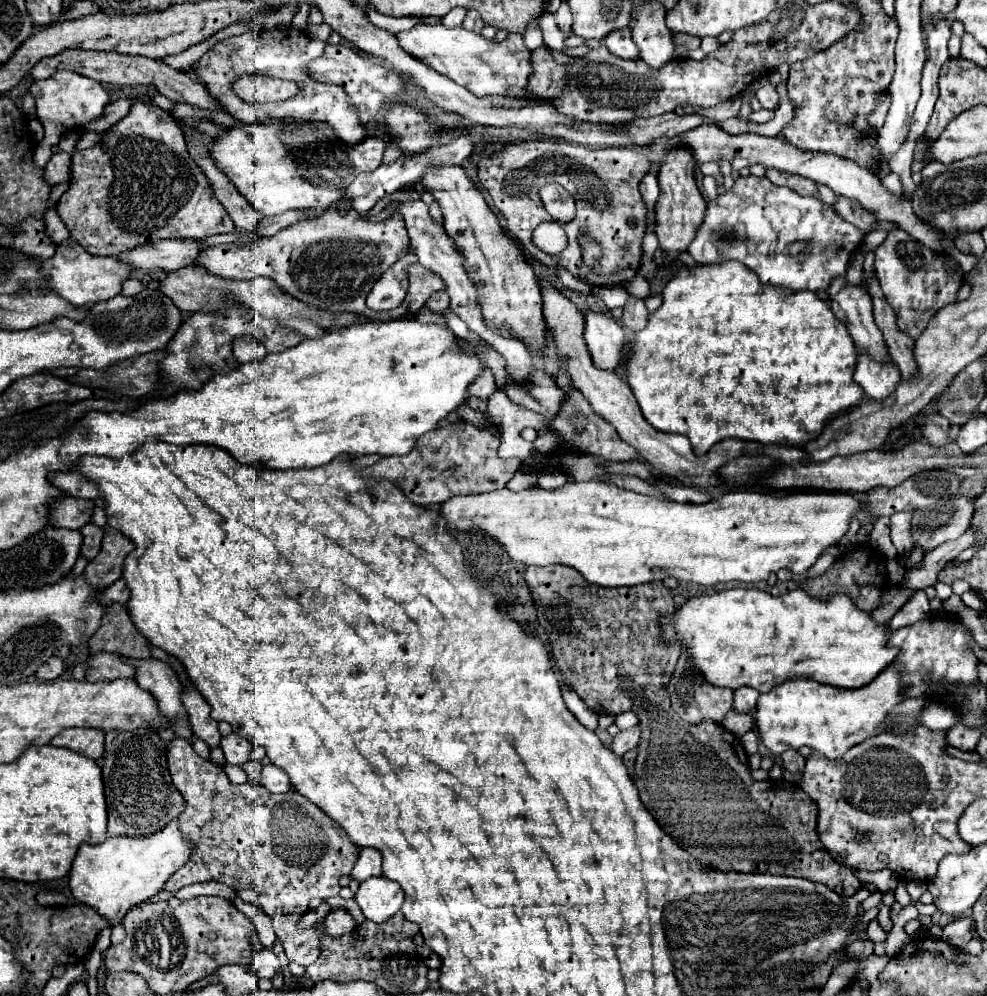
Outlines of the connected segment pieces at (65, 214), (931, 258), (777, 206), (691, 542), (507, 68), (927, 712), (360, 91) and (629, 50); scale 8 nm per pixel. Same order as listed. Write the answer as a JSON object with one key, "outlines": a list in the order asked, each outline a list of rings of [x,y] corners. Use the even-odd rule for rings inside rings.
{"outlines":[[[[138,99],[132,103],[130,113],[108,129],[94,147],[72,155],[70,187],[60,197],[58,215],[70,231],[70,239],[78,241],[90,255],[120,255],[160,239],[204,239],[236,229],[216,199],[210,181],[192,161],[174,117],[154,103]]],[[[892,229],[886,241],[874,253],[874,271],[886,301],[892,305],[896,313],[898,329],[904,331],[908,337],[918,339],[922,329],[928,325],[930,317],[940,307],[956,301],[956,295],[964,283],[962,267],[948,253],[938,255],[916,239],[912,243],[912,237],[902,229]]],[[[738,177],[734,185],[718,195],[716,199],[710,199],[706,203],[706,213],[702,225],[696,229],[694,241],[688,245],[688,253],[698,265],[716,265],[724,261],[740,261],[746,267],[750,267],[764,285],[780,285],[788,287],[792,291],[826,291],[836,277],[844,277],[850,255],[858,249],[862,243],[864,233],[856,229],[854,225],[848,225],[848,221],[842,221],[834,209],[826,203],[822,203],[816,197],[802,197],[792,189],[778,187],[766,177]],[[802,241],[808,245],[808,253],[804,257],[792,257],[798,253],[790,253],[792,243]]],[[[566,481],[562,487],[554,491],[546,489],[524,489],[524,491],[510,491],[510,489],[498,489],[490,493],[480,493],[480,495],[466,495],[466,497],[452,497],[442,503],[440,507],[440,517],[446,519],[446,525],[450,529],[468,533],[472,529],[478,529],[480,533],[492,537],[500,545],[504,545],[506,553],[524,565],[568,565],[574,567],[584,575],[588,583],[600,585],[600,587],[630,587],[638,583],[650,583],[650,581],[662,581],[666,577],[674,577],[678,581],[692,581],[700,585],[714,586],[714,583],[726,583],[726,581],[742,581],[742,583],[756,583],[756,581],[766,581],[770,573],[778,569],[792,569],[796,575],[804,575],[818,559],[818,555],[830,547],[836,545],[842,535],[848,531],[848,521],[852,515],[858,513],[858,499],[852,495],[844,493],[820,493],[820,491],[808,491],[808,493],[792,493],[786,497],[776,497],[772,493],[752,493],[752,491],[734,491],[734,493],[724,493],[720,499],[714,499],[704,505],[692,505],[692,503],[676,503],[676,501],[660,501],[654,497],[646,497],[634,491],[626,491],[616,487],[614,483],[598,483],[598,481],[588,481],[588,483],[576,483],[576,481]]],[[[416,25],[416,29],[404,31],[398,35],[400,47],[412,53],[424,65],[436,69],[438,73],[450,77],[458,85],[470,89],[478,97],[488,95],[502,95],[502,97],[520,97],[532,99],[534,95],[528,93],[524,87],[528,77],[532,75],[532,51],[526,49],[522,35],[510,33],[502,43],[494,43],[484,39],[478,33],[466,31],[464,27],[448,29],[444,25]]],[[[928,703],[922,711],[920,711],[920,723],[926,725],[928,729],[944,729],[948,731],[950,727],[958,725],[956,721],[956,713],[952,713],[952,709],[948,709],[946,705],[936,705],[936,703]]],[[[326,45],[324,55],[308,63],[308,75],[320,83],[340,85],[356,107],[382,107],[384,103],[392,103],[402,91],[402,79],[394,71],[388,71],[384,65],[376,63],[376,59],[368,57],[366,53],[344,45]]],[[[628,27],[618,29],[616,33],[610,33],[608,37],[604,37],[604,43],[620,59],[634,59],[636,61],[640,57],[640,51],[636,49],[636,43],[632,41],[632,37],[628,33]]]]}

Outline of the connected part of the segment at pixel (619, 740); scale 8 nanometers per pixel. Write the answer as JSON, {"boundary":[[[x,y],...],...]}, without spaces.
{"boundary":[[[632,727],[632,729],[620,731],[620,733],[614,737],[612,751],[614,751],[618,757],[622,757],[626,751],[630,751],[630,749],[636,749],[636,745],[638,745],[638,739],[640,739],[640,727]]]}

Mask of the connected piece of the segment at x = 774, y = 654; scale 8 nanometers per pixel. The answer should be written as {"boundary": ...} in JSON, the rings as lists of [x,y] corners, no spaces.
{"boundary":[[[730,589],[686,601],[682,609],[664,619],[662,625],[666,629],[664,637],[668,637],[668,641],[678,641],[688,651],[692,665],[708,677],[708,683],[728,689],[748,685],[760,693],[772,691],[772,687],[788,677],[808,677],[834,687],[858,689],[874,681],[900,653],[898,647],[888,645],[888,623],[876,623],[870,613],[860,611],[844,593],[832,593],[828,599],[816,599],[802,589],[794,589],[780,597],[760,589]]]}

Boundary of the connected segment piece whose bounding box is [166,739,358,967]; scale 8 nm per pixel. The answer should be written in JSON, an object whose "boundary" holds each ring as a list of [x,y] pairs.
{"boundary":[[[174,739],[168,743],[168,771],[172,775],[172,781],[176,789],[186,799],[186,809],[178,817],[180,831],[188,841],[192,841],[194,849],[186,865],[182,865],[166,883],[166,891],[176,893],[178,889],[198,883],[198,881],[218,881],[234,891],[240,889],[256,889],[260,893],[260,905],[270,913],[270,919],[274,921],[274,931],[277,939],[282,943],[284,952],[290,962],[302,966],[309,966],[320,955],[320,935],[324,933],[323,923],[314,925],[310,929],[300,930],[296,923],[282,925],[276,923],[278,919],[300,919],[308,911],[308,903],[312,897],[332,897],[338,895],[340,885],[338,879],[352,871],[352,865],[358,859],[358,849],[352,845],[352,841],[346,837],[344,829],[336,825],[322,809],[318,809],[314,803],[306,801],[296,791],[286,793],[268,793],[262,785],[232,785],[224,773],[224,769],[208,759],[202,759],[196,755],[192,745],[186,739]]]}

